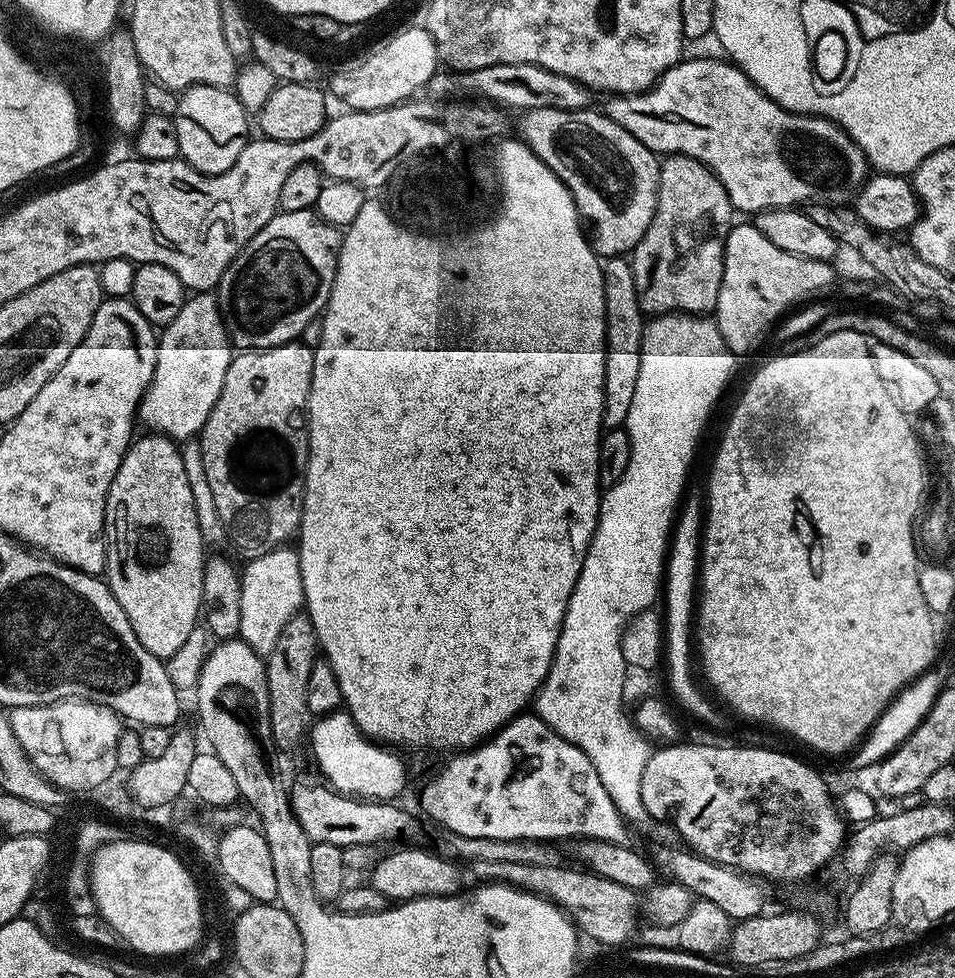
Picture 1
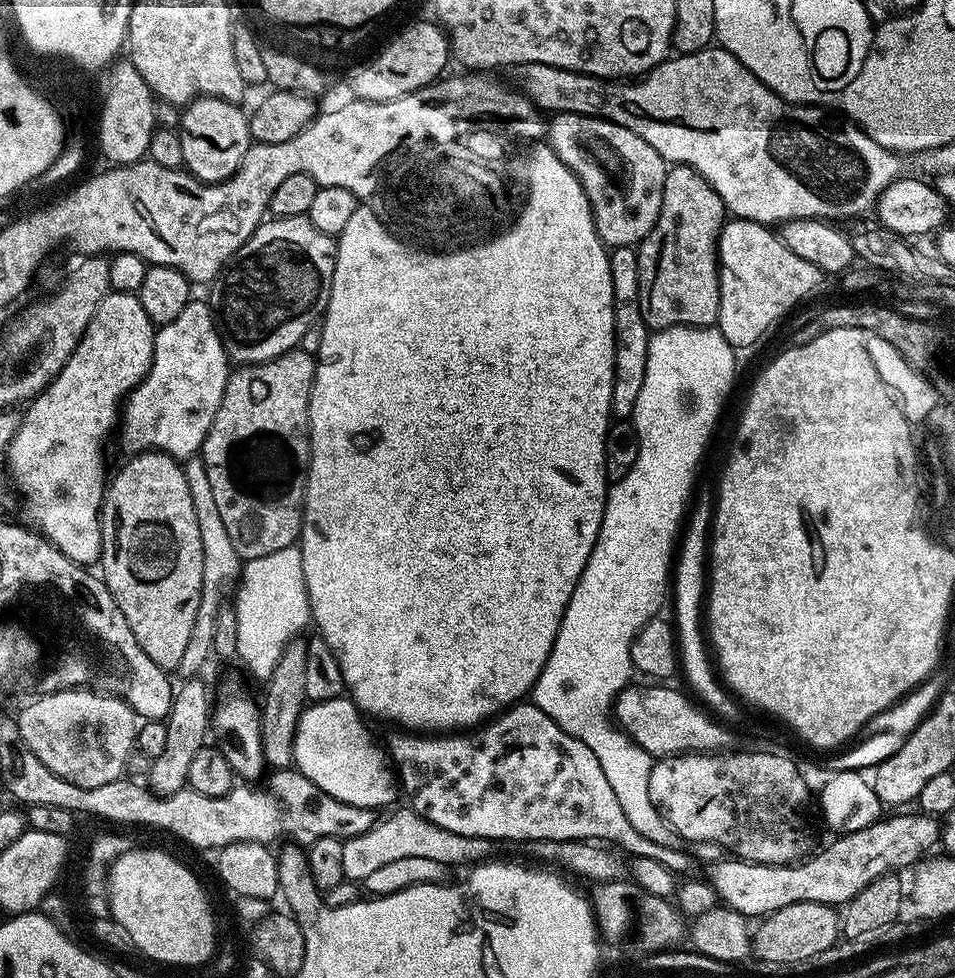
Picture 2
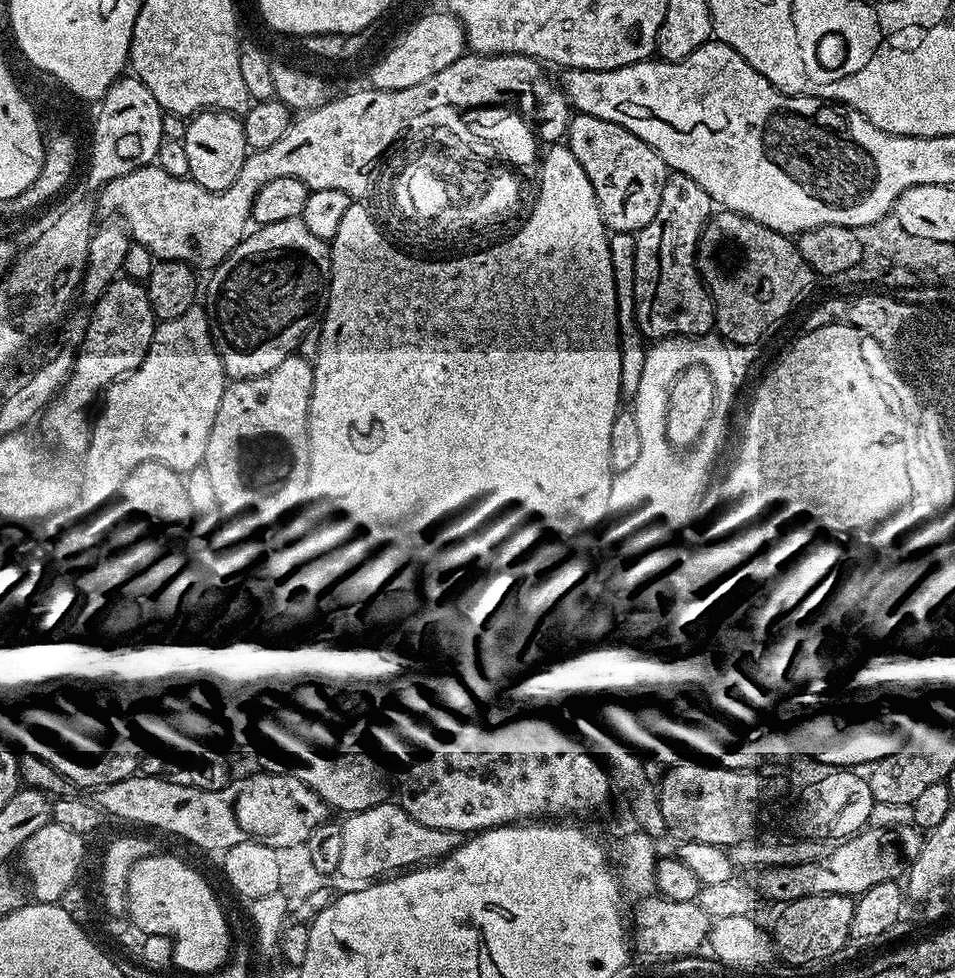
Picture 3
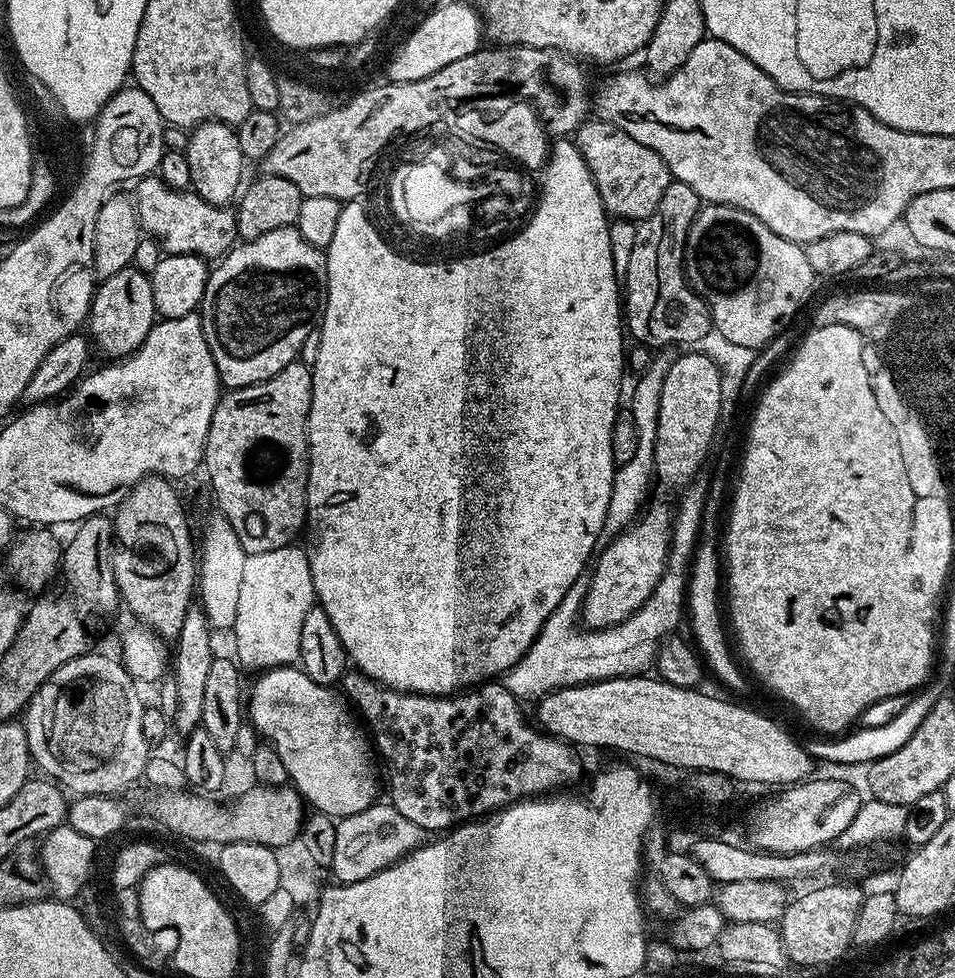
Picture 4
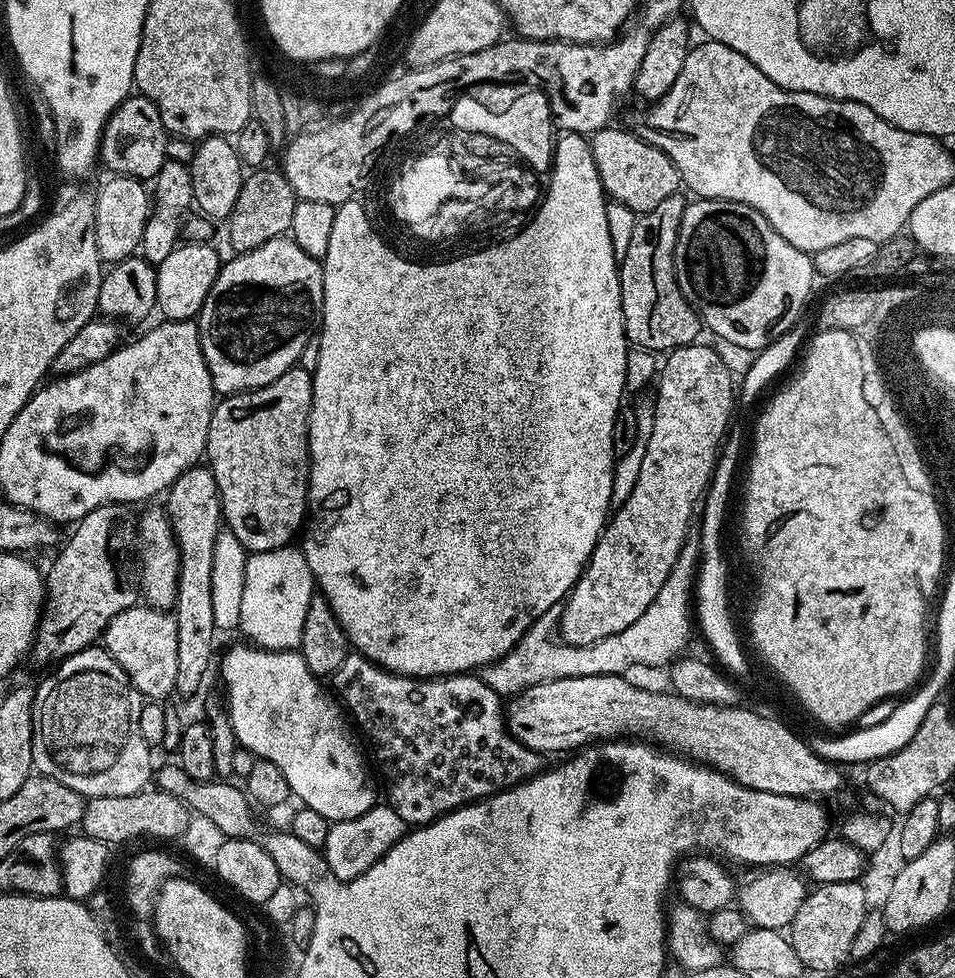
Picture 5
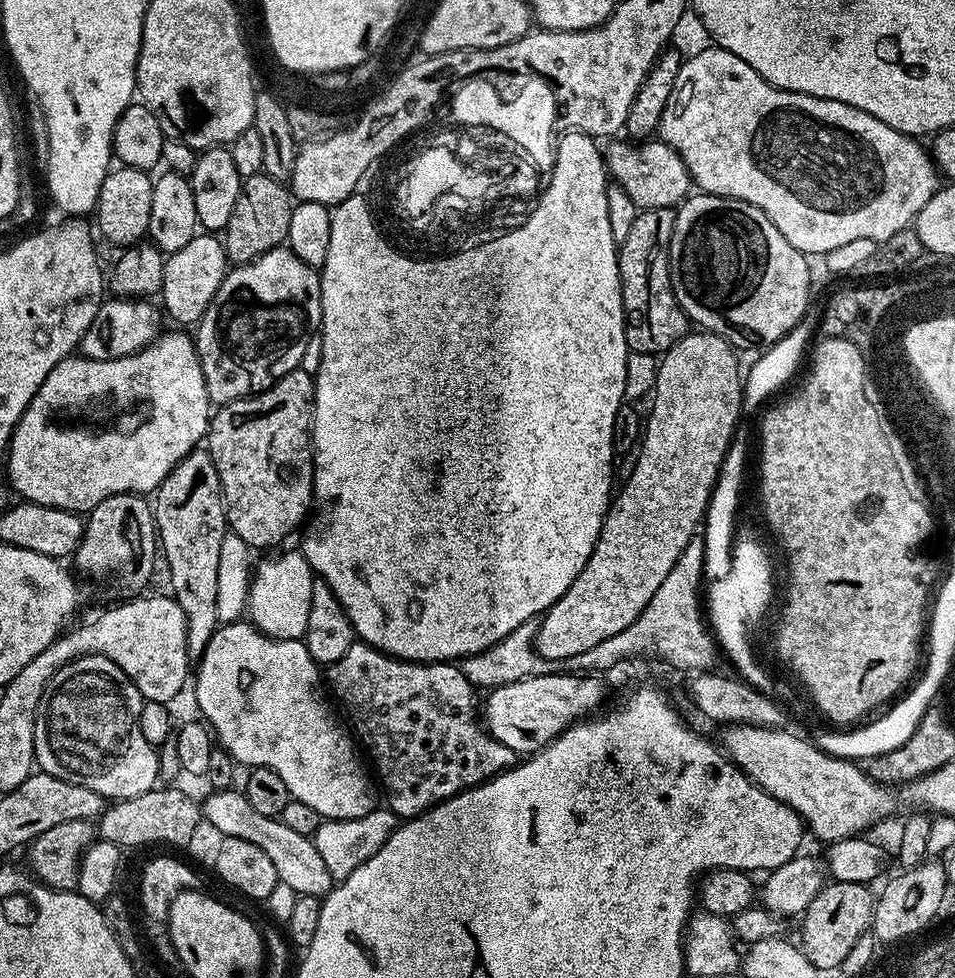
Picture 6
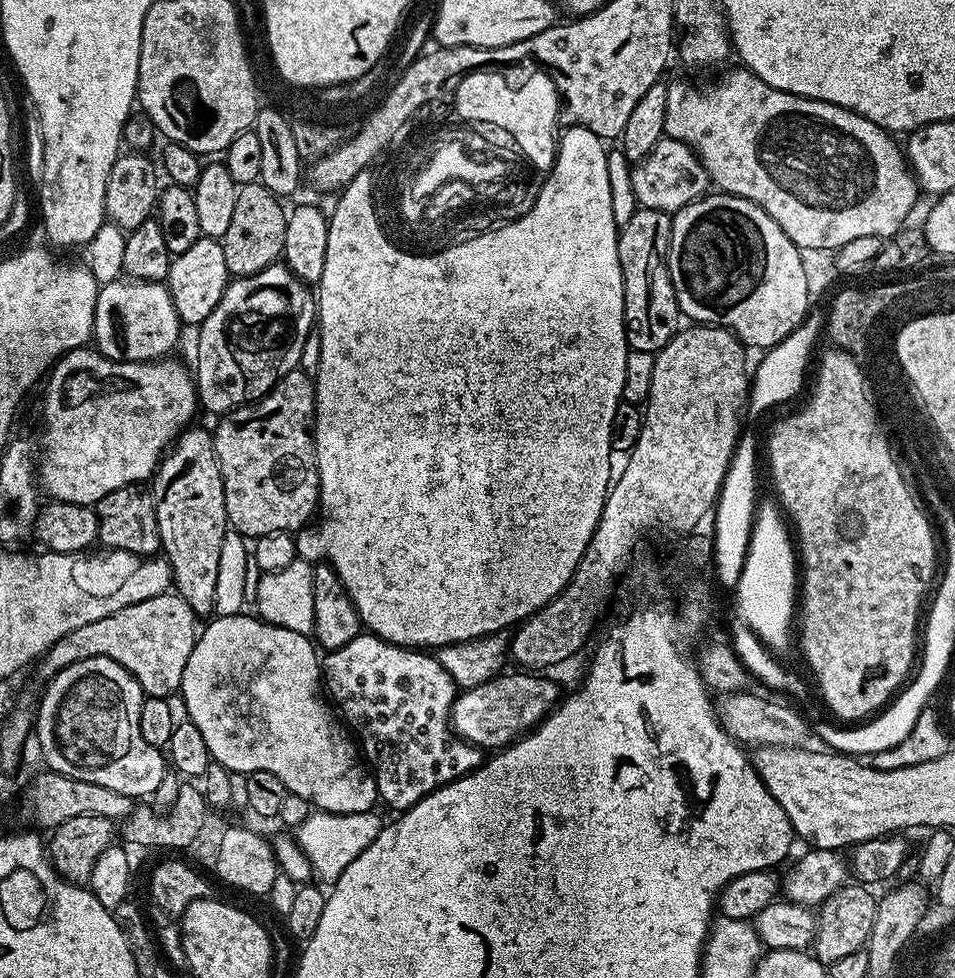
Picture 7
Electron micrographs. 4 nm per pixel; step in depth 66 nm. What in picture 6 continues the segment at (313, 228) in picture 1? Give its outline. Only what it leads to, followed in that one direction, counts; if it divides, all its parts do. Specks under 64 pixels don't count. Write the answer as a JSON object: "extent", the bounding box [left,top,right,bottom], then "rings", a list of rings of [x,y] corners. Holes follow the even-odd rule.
{"extent":[194,246,321,406],"rings":[[[287,246],[270,250],[266,254],[259,256],[257,260],[251,260],[249,264],[238,264],[231,270],[225,272],[222,286],[218,286],[218,294],[214,294],[214,298],[210,302],[206,314],[194,328],[196,353],[200,359],[202,374],[206,378],[206,394],[208,395],[209,401],[213,405],[219,406],[221,404],[229,404],[232,400],[242,400],[246,396],[255,396],[256,393],[264,392],[272,384],[276,383],[276,381],[282,379],[283,376],[290,374],[296,368],[300,367],[302,353],[306,350],[306,342],[310,342],[310,338],[317,335],[321,325],[321,318],[320,272],[315,268],[306,266],[306,262],[302,262],[302,258],[298,258],[298,254],[294,254]]]}

